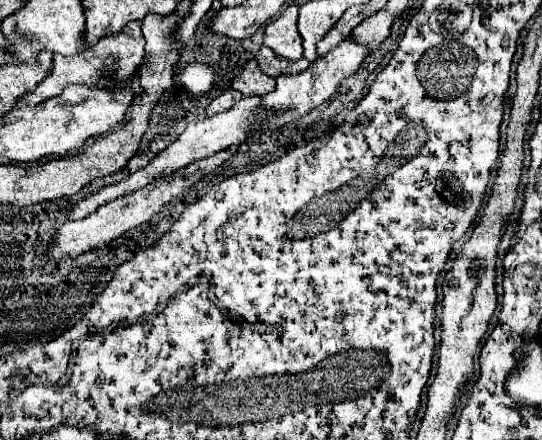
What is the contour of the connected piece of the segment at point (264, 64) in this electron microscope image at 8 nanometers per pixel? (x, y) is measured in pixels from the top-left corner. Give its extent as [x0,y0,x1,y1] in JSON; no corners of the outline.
[255,46,309,78]

